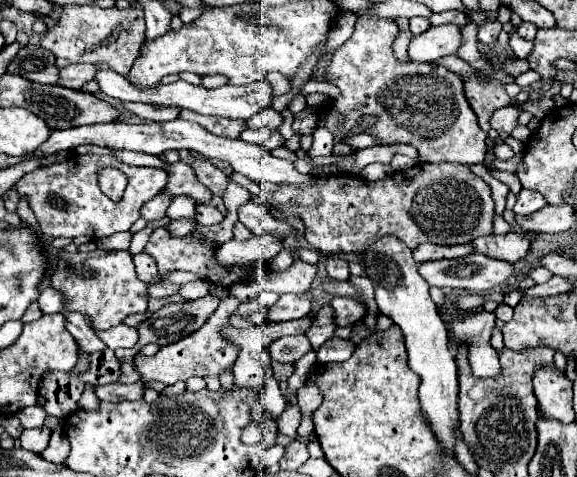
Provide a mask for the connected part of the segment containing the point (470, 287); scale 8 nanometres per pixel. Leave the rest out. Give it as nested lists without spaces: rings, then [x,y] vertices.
[[[468,254],[464,258],[456,258],[456,260],[430,260],[430,262],[422,262],[418,266],[420,276],[430,284],[430,286],[438,286],[438,288],[462,288],[468,292],[486,292],[492,290],[496,286],[502,286],[508,282],[508,278],[512,276],[514,268],[510,262],[500,262],[500,260],[492,260],[484,254]]]

